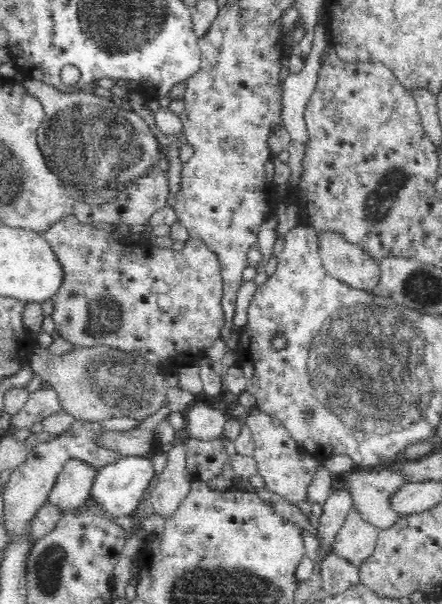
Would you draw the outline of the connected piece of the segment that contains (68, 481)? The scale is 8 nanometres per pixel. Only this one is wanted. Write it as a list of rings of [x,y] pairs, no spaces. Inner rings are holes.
[[[69,461],[46,494],[45,501],[61,513],[76,511],[89,499],[96,471],[79,461]]]

